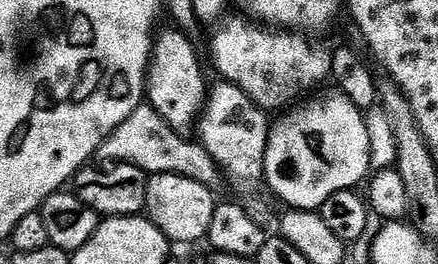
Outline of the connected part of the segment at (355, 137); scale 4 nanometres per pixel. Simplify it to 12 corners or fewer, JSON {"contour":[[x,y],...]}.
{"contour":[[334,94],[269,129],[264,183],[320,209],[370,175],[365,112]]}

